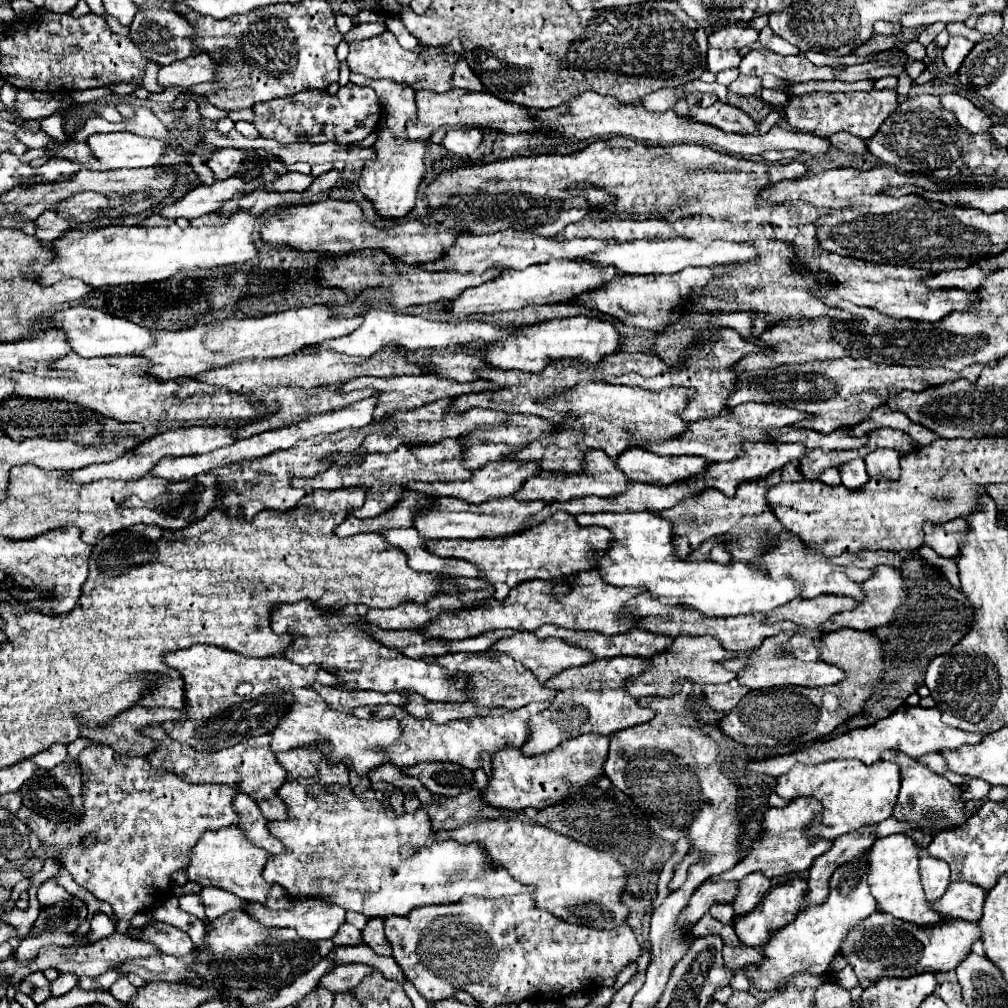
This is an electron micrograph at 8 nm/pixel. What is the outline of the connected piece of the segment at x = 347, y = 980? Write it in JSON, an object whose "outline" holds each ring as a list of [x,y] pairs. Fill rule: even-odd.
{"outline":[[[340,965],[340,967],[334,967],[332,971],[328,971],[318,987],[324,987],[324,989],[330,989],[334,993],[340,993],[340,991],[348,991],[350,987],[356,987],[362,977],[370,975],[374,969],[368,967],[368,965]]]}

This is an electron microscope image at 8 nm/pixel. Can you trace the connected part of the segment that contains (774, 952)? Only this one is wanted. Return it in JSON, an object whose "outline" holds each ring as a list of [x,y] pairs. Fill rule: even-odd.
{"outline":[[[862,853],[848,865],[836,869],[830,881],[828,899],[824,903],[804,907],[804,911],[800,911],[792,923],[772,931],[770,941],[762,949],[762,961],[750,969],[744,967],[746,977],[756,985],[758,991],[774,991],[782,981],[788,981],[800,971],[812,971],[812,975],[822,975],[828,971],[830,961],[840,953],[840,943],[846,933],[878,909],[866,883],[866,875],[868,861],[866,853]]]}

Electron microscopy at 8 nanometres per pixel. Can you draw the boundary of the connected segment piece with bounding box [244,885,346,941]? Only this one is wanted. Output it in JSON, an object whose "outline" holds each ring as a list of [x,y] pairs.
{"outline":[[[274,885],[268,891],[268,901],[264,905],[260,903],[248,903],[244,907],[244,911],[254,917],[256,921],[260,921],[266,927],[292,927],[298,931],[298,935],[302,939],[308,941],[320,941],[320,939],[332,939],[332,935],[338,931],[338,927],[344,923],[344,915],[346,911],[338,905],[332,905],[324,899],[302,899],[302,901],[294,901],[290,899],[284,889],[280,885]]]}

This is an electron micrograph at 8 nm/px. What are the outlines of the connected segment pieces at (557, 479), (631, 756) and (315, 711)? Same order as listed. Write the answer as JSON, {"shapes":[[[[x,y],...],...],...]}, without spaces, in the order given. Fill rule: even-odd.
{"shapes":[[[[592,449],[590,455],[586,455],[586,469],[582,473],[572,473],[572,475],[564,475],[558,471],[538,473],[522,483],[522,487],[514,493],[514,499],[518,501],[568,501],[568,499],[586,497],[586,495],[616,497],[624,493],[628,485],[630,485],[630,479],[616,467],[614,459],[610,459],[600,449]]],[[[680,681],[680,685],[682,689],[672,697],[654,697],[648,701],[644,697],[638,699],[642,707],[652,707],[656,711],[654,719],[642,723],[640,727],[628,727],[612,733],[604,763],[604,775],[646,813],[650,827],[658,837],[668,843],[676,843],[682,833],[688,833],[692,847],[706,853],[704,861],[688,869],[686,883],[678,891],[672,891],[652,913],[650,935],[680,935],[674,925],[694,889],[700,887],[700,883],[704,883],[710,875],[720,875],[722,871],[732,869],[742,857],[736,847],[742,829],[742,815],[738,813],[736,799],[738,787],[724,777],[722,767],[716,763],[716,743],[706,737],[696,723],[696,711],[688,701],[688,697],[692,697],[692,683]],[[684,765],[690,767],[690,771],[678,769]]],[[[294,687],[292,695],[294,695],[296,703],[292,703],[288,715],[284,715],[284,719],[280,719],[276,731],[270,733],[272,735],[270,747],[276,753],[288,751],[288,749],[294,749],[294,747],[304,747],[304,745],[318,747],[318,741],[328,739],[328,743],[332,745],[332,753],[330,753],[330,757],[326,757],[328,763],[340,763],[348,757],[348,759],[352,759],[356,773],[366,775],[370,769],[388,761],[386,753],[376,751],[376,749],[388,747],[396,739],[400,739],[400,725],[398,725],[396,719],[366,721],[366,719],[358,719],[350,713],[334,711],[314,689],[308,689],[308,687]]]]}

